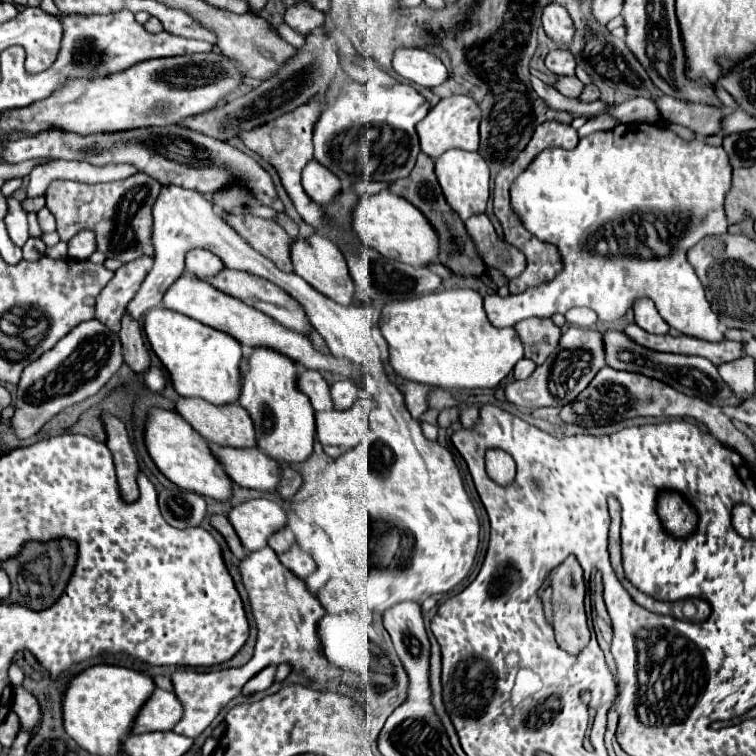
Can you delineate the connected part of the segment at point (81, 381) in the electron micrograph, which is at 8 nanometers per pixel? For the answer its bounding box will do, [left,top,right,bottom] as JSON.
[13,319,123,439]

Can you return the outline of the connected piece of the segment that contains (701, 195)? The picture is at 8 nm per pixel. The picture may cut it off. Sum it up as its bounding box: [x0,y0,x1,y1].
[485,123,731,343]

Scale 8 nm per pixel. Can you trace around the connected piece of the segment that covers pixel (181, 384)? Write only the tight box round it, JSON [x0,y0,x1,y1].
[145,307,243,405]

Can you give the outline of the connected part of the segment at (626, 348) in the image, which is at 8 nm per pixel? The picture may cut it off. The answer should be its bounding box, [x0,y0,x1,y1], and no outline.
[605,327,735,401]

